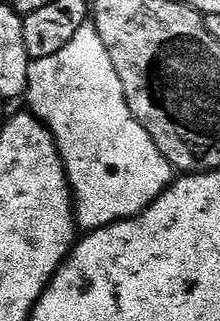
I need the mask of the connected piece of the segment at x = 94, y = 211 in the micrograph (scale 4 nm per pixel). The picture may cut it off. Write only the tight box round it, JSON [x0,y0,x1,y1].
[25,25,173,231]

